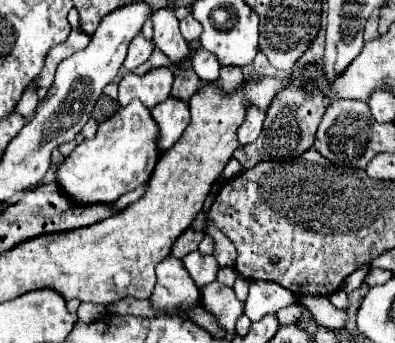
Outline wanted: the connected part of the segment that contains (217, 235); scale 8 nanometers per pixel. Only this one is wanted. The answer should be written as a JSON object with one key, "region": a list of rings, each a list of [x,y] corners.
{"region":[[[207,221],[204,233],[215,241],[213,256],[221,267],[233,267],[237,252],[231,241],[211,221]]]}

